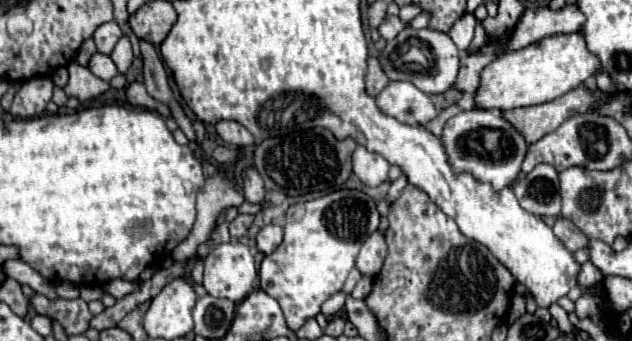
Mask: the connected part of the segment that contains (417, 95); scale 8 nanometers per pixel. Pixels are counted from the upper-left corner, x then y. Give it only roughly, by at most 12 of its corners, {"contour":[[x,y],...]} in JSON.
{"contour":[[391,81],[375,101],[407,125],[437,115],[431,97],[409,81]]}

